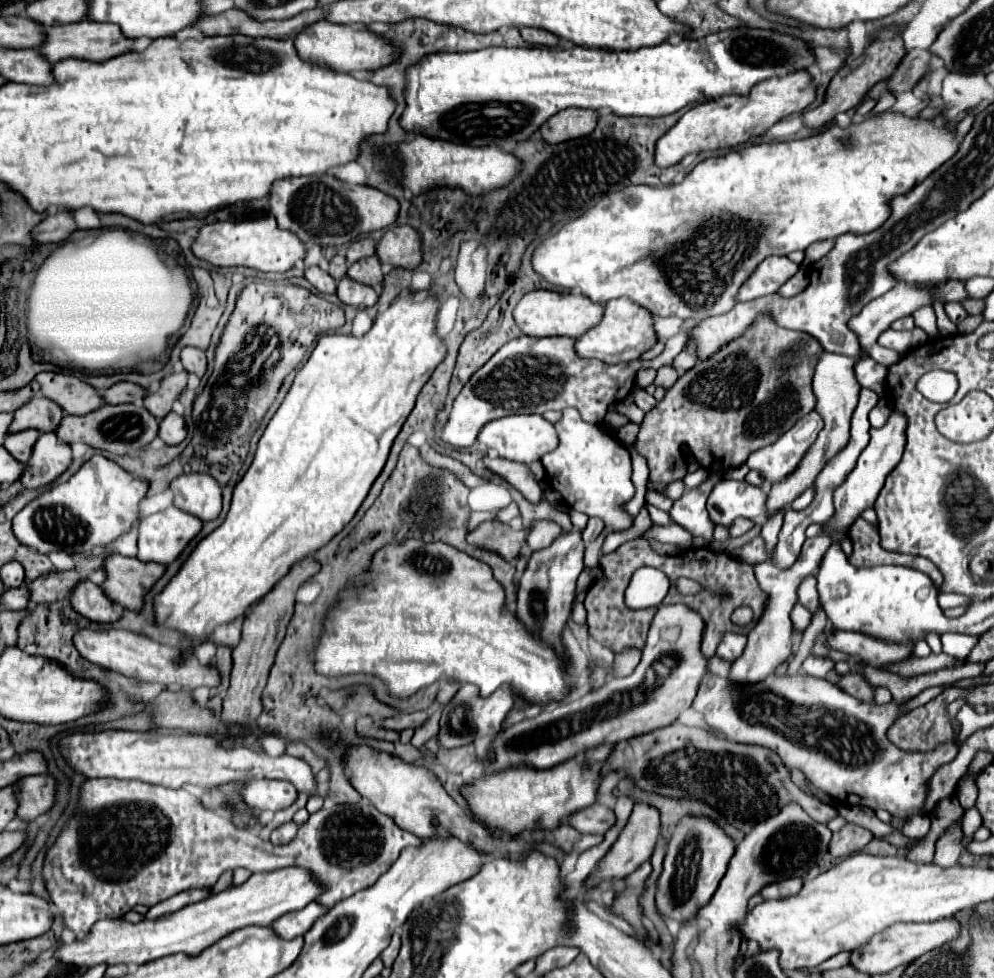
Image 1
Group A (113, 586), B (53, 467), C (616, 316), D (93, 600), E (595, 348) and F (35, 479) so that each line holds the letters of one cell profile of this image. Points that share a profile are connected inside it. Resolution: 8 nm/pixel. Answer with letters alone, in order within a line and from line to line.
A
B F
C E
D

